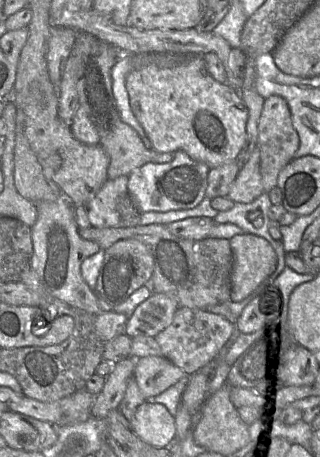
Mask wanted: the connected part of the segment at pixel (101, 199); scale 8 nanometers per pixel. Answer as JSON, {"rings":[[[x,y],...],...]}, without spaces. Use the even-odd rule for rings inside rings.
{"rings":[[[128,176],[107,179],[86,206],[89,221],[98,228],[140,224],[140,211],[128,192]]]}

